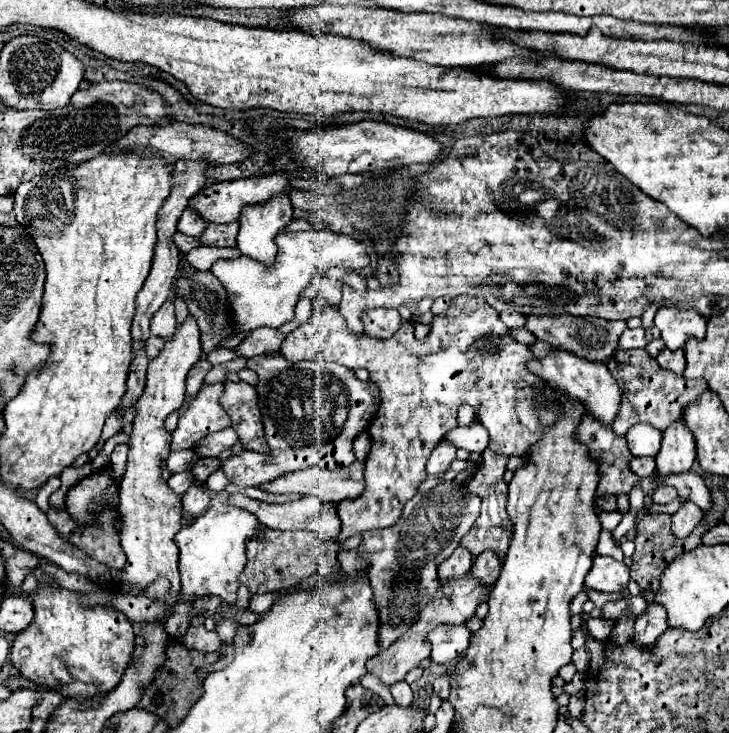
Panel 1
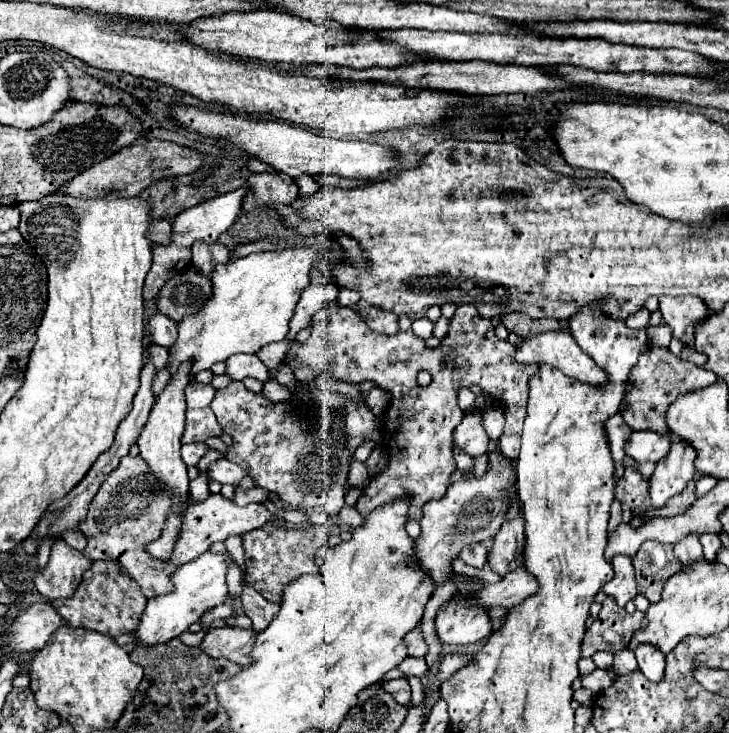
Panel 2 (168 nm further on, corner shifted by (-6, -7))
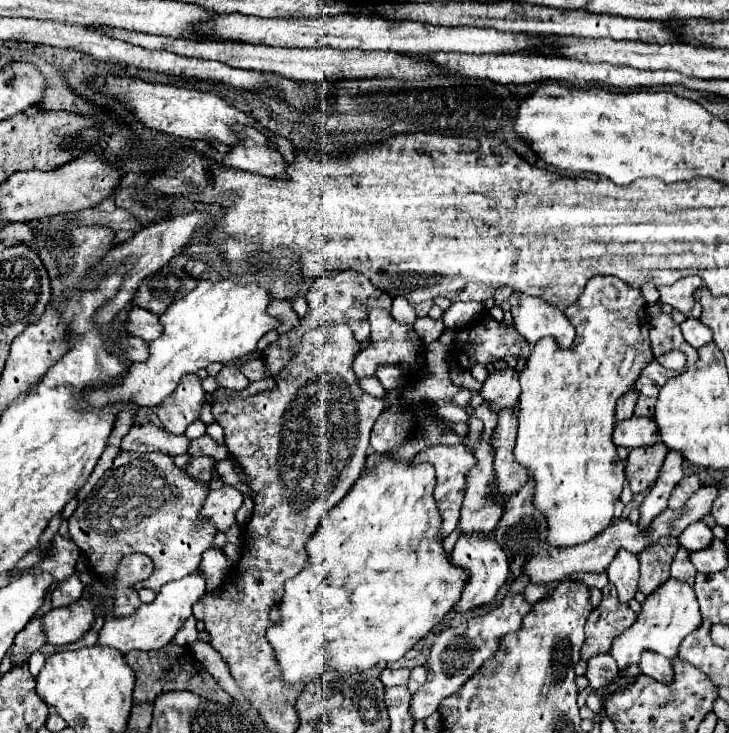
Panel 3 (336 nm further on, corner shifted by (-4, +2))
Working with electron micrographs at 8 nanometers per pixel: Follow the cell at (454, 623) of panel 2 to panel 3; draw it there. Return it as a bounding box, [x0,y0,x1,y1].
[452,533,510,611]

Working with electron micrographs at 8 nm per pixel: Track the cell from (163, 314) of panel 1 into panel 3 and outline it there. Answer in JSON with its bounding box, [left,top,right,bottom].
[124,307,162,341]

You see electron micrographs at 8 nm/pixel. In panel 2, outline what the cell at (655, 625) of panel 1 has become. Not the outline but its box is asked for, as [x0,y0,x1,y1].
[636,644,666,682]

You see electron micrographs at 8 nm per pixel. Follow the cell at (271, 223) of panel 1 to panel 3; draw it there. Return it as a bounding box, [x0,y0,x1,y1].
[222,127,286,179]

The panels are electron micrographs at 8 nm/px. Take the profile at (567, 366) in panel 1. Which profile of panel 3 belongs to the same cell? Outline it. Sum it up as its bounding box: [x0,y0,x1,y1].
[510,291,574,347]

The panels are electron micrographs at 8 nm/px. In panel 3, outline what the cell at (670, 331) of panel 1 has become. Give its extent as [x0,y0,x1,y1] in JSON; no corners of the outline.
[658,277,704,317]

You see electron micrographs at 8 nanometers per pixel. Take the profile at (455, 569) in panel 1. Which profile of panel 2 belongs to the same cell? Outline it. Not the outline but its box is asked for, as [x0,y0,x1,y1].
[460,544,488,568]

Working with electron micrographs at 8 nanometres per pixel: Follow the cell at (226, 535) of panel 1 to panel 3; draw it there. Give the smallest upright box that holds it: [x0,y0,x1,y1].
[98,571,206,655]

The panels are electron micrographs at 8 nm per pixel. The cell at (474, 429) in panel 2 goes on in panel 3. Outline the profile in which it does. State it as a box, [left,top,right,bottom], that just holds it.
[482,367,520,411]

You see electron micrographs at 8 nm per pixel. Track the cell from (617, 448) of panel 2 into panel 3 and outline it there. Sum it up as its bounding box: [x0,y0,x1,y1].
[616,391,638,421]

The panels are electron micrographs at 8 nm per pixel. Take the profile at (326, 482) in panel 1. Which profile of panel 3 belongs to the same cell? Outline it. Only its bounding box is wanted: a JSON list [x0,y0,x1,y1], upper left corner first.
[200,485,244,531]

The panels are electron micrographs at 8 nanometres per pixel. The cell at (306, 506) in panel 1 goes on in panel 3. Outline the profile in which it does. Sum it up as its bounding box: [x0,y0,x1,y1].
[68,451,216,593]

